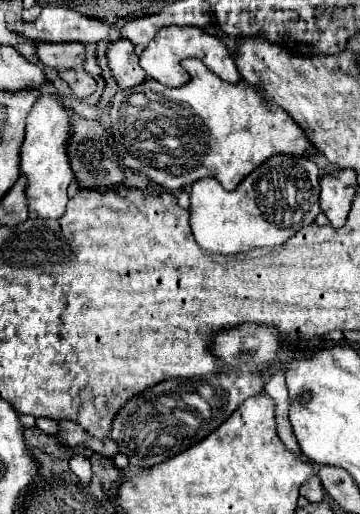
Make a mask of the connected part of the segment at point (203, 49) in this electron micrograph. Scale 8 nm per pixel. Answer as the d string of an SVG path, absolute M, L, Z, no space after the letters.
M166 26L166 28L160 28L158 34L154 36L154 40L144 48L144 52L140 54L140 66L144 68L144 72L166 84L166 86L182 86L184 82L188 82L188 74L182 70L180 62L184 58L200 58L208 68L212 68L220 78L228 80L228 82L240 82L242 76L238 72L238 66L236 66L236 60L234 60L234 54L230 52L230 48L224 44L222 38L218 36L212 36L208 32L204 32L202 28L196 28L196 26Z

